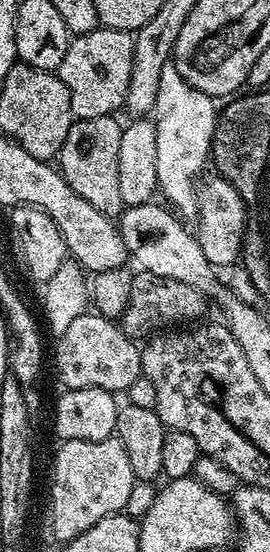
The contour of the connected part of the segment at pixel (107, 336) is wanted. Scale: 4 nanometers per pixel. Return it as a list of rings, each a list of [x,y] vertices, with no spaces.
[[[86,314],[75,318],[63,334],[56,337],[57,349],[53,352],[53,364],[57,367],[57,376],[70,388],[98,388],[114,394],[128,393],[129,387],[141,374],[141,348],[138,347],[126,332],[121,329],[120,323],[108,320],[105,316]]]

